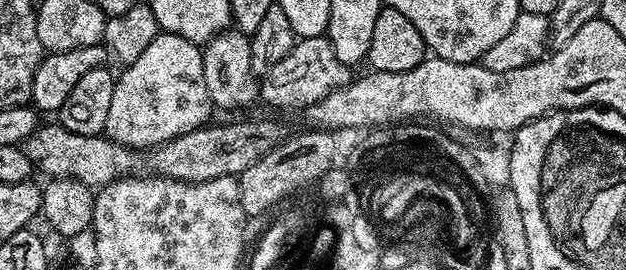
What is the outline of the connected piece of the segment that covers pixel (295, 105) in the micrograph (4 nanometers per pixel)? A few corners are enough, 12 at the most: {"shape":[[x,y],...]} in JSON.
{"shape":[[326,37],[300,38],[262,75],[259,98],[302,111],[346,86]]}

